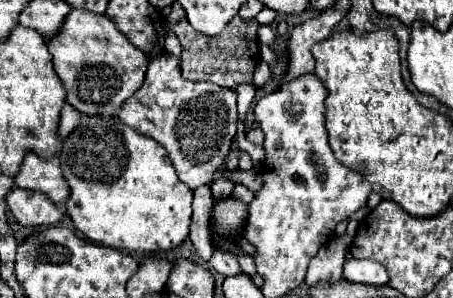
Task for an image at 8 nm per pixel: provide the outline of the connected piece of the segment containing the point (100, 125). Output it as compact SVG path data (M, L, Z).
M87 116L87 122L81 122L63 140L63 150L59 158L63 178L69 184L69 198L65 202L65 210L71 216L75 228L83 232L89 240L113 248L147 254L171 250L187 238L193 190L177 178L177 172L165 148L149 136L135 132L113 116Z

